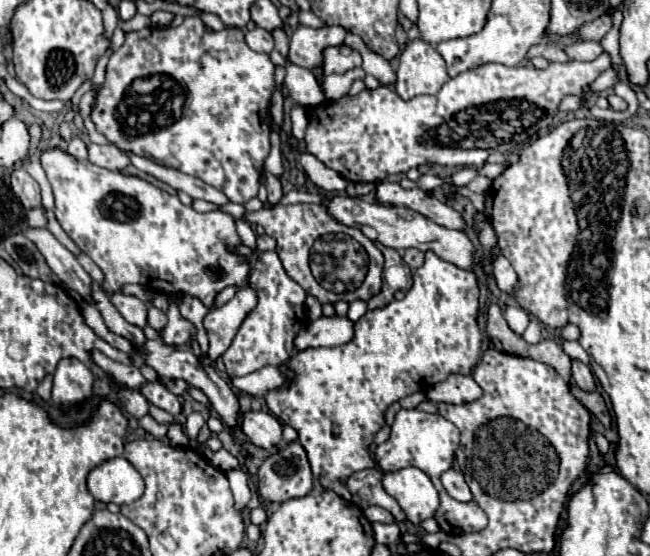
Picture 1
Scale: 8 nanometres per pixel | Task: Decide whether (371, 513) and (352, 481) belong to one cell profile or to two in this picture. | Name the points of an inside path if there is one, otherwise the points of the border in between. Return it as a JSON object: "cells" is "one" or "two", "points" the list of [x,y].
{"cells":"two","points":[[363,512],[369,506],[380,506],[393,514],[394,521]]}

